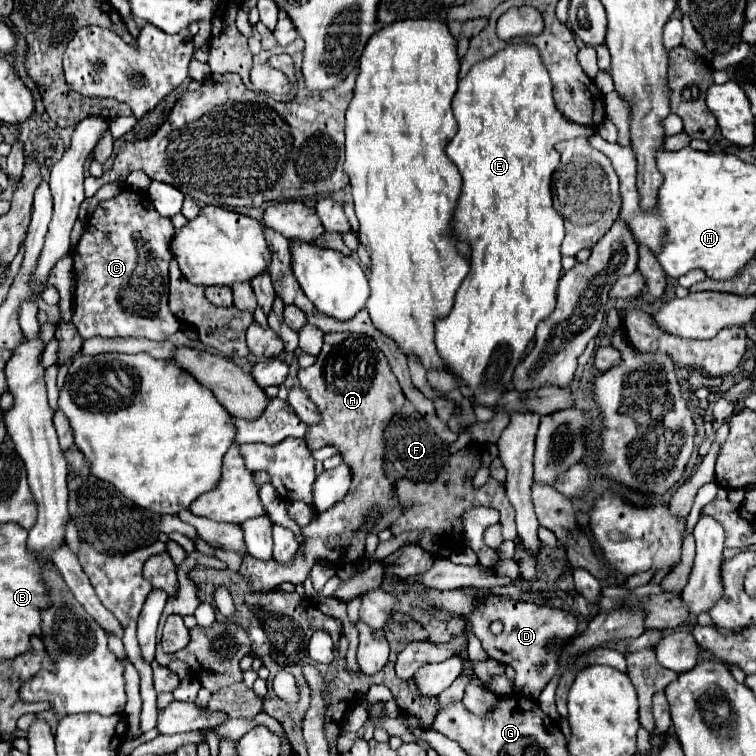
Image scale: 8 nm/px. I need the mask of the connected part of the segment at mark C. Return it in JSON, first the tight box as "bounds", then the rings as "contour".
{"bounds":[71,190,181,340],"contour":[[[121,190],[115,198],[111,200],[105,200],[97,206],[97,210],[87,218],[87,226],[85,226],[85,232],[77,244],[77,248],[73,250],[73,262],[75,262],[75,312],[73,312],[73,318],[71,322],[77,326],[79,334],[87,340],[87,338],[95,338],[95,336],[101,336],[101,338],[129,338],[129,336],[135,336],[135,338],[149,338],[149,340],[167,340],[171,334],[175,334],[181,324],[177,318],[171,316],[171,310],[167,306],[167,282],[169,282],[169,274],[167,274],[167,268],[169,268],[169,262],[171,262],[171,250],[169,250],[169,242],[171,242],[171,236],[175,234],[175,228],[171,224],[169,218],[161,216],[153,206],[151,206],[151,200],[145,200],[145,194],[141,192],[135,192],[135,190]]]}

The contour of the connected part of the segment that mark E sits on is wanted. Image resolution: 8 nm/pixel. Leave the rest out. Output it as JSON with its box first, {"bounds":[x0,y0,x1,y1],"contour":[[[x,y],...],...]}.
{"bounds":[435,44,595,406],"contour":[[[509,44],[507,48],[499,50],[491,58],[485,58],[483,62],[477,62],[475,66],[471,66],[467,76],[463,80],[459,80],[459,90],[453,98],[453,114],[457,118],[459,130],[447,146],[447,156],[455,162],[455,166],[459,168],[459,172],[463,176],[463,192],[461,192],[461,198],[459,198],[459,206],[457,206],[457,212],[455,212],[453,226],[455,226],[457,238],[471,244],[473,254],[471,254],[471,270],[469,270],[467,278],[463,280],[463,286],[459,288],[459,292],[455,296],[453,310],[449,312],[449,316],[435,322],[435,344],[437,344],[439,356],[449,364],[453,374],[459,376],[461,382],[475,392],[475,404],[479,404],[479,406],[495,406],[495,402],[503,396],[505,386],[513,378],[515,366],[521,362],[529,342],[535,336],[537,324],[547,314],[551,314],[551,310],[555,308],[555,292],[557,292],[559,272],[561,272],[559,248],[561,248],[561,242],[563,242],[563,218],[555,212],[553,200],[551,200],[551,174],[559,166],[559,152],[555,150],[555,144],[559,140],[569,140],[569,138],[575,138],[575,136],[589,138],[595,130],[591,130],[591,126],[579,126],[575,122],[571,124],[567,118],[563,118],[563,114],[559,114],[559,110],[553,104],[551,90],[553,90],[553,84],[551,84],[547,68],[541,62],[539,50],[533,44]]]}

